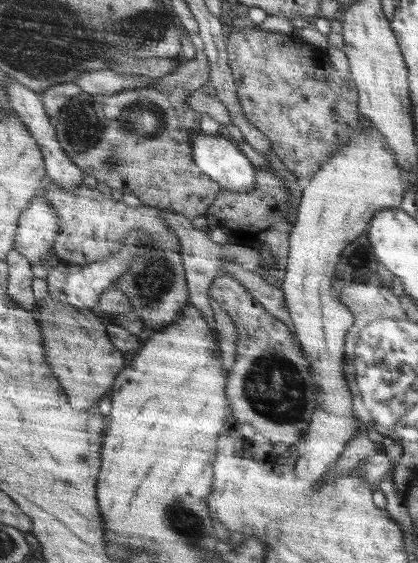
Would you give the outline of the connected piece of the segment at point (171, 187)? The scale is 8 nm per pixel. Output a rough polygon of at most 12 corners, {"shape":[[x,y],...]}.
{"shape":[[207,55],[115,95],[83,91],[61,144],[99,182],[189,220],[222,186],[201,172],[187,105]]}

